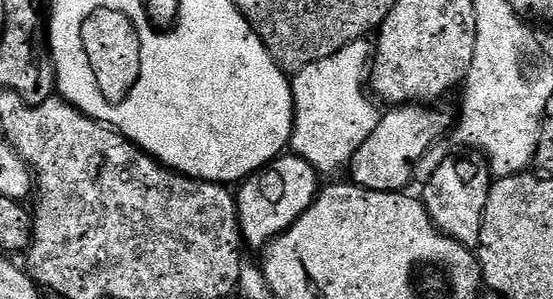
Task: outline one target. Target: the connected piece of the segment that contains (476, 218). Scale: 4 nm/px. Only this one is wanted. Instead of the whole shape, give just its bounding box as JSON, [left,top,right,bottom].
[422,150,494,246]

